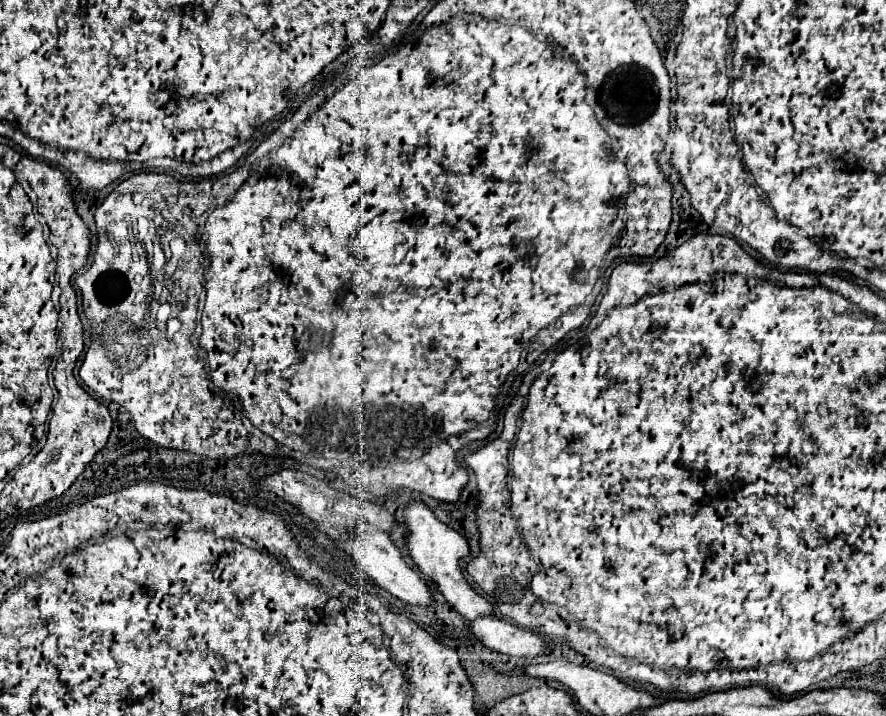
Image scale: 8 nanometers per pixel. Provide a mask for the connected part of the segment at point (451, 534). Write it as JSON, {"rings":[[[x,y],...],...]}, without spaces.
{"rings":[[[411,502],[405,508],[405,528],[409,530],[409,538],[407,538],[407,548],[409,554],[413,558],[413,562],[419,566],[419,570],[433,578],[433,582],[437,584],[439,592],[445,596],[445,600],[465,618],[465,620],[475,620],[479,616],[491,616],[491,604],[479,596],[477,592],[473,592],[473,588],[469,586],[469,582],[463,578],[463,570],[461,570],[461,560],[467,558],[471,554],[469,550],[469,542],[455,530],[451,530],[449,526],[445,526],[443,522],[439,522],[433,512],[423,504],[423,502]]]}

